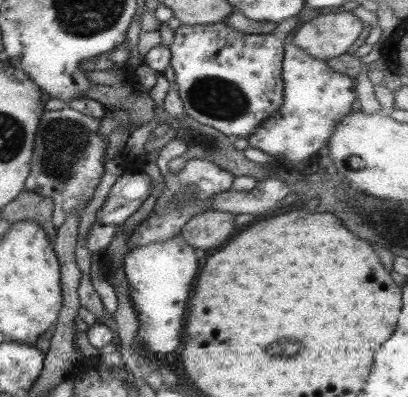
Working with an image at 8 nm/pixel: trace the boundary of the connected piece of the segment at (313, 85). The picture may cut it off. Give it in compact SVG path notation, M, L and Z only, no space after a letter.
M292 42L284 48L282 81L282 106L246 138L249 147L280 159L291 171L292 165L300 165L311 156L316 157L318 150L326 147L326 139L330 139L330 133L334 133L334 125L338 125L338 121L342 121L342 117L346 117L346 113L350 113L354 107L357 81L334 71L326 60L310 57Z

